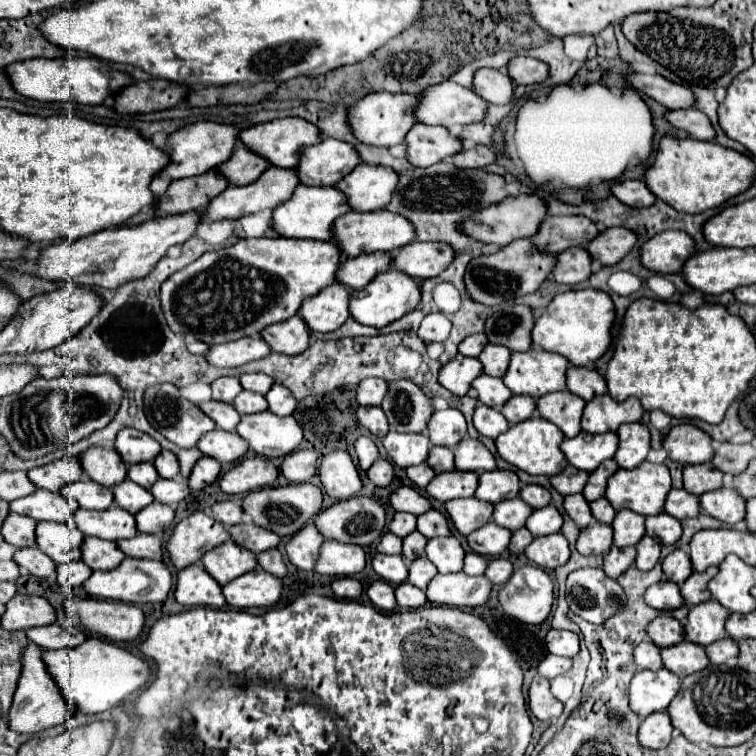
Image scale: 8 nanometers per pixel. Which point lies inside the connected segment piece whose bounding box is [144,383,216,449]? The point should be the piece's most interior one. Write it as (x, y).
(179, 421)

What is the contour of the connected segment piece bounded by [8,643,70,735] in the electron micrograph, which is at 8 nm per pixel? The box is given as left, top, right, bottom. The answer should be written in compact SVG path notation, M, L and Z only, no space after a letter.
M28 643L22 649L20 661L22 661L22 673L20 673L14 701L12 701L12 707L8 713L8 729L16 731L16 733L34 735L38 731L64 723L70 713L70 705L66 705L64 697L60 697L60 689L56 689L56 685L52 685L52 679L48 677L48 671L44 669L44 665L40 661L40 647Z

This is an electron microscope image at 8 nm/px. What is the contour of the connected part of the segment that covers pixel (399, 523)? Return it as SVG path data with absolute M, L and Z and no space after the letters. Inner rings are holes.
M394 513L392 521L388 523L388 531L398 537L406 537L408 533L416 531L416 517L410 513Z

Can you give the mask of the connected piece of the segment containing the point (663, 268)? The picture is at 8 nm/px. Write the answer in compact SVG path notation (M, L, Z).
M664 231L648 239L640 247L640 263L652 273L668 275L668 273L680 273L684 261L694 251L694 241L686 233L676 231Z

